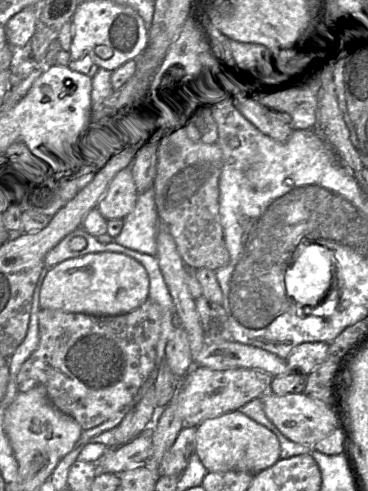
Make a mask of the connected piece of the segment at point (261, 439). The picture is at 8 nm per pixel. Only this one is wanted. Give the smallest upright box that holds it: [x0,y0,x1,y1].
[195,410,281,475]

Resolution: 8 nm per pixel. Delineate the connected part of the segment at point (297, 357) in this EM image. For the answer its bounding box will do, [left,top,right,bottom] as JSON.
[286,342,329,374]

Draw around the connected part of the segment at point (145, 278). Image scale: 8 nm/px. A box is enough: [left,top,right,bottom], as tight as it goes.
[39,252,149,316]

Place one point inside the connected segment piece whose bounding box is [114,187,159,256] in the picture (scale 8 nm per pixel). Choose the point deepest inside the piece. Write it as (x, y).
(140, 228)

